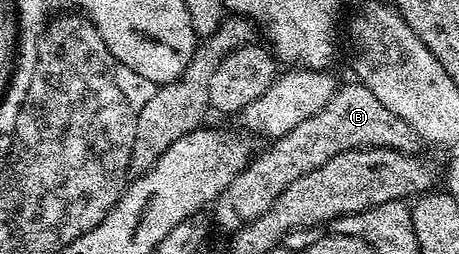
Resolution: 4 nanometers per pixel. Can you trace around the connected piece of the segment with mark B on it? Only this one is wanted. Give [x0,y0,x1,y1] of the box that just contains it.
[225,81,417,221]

